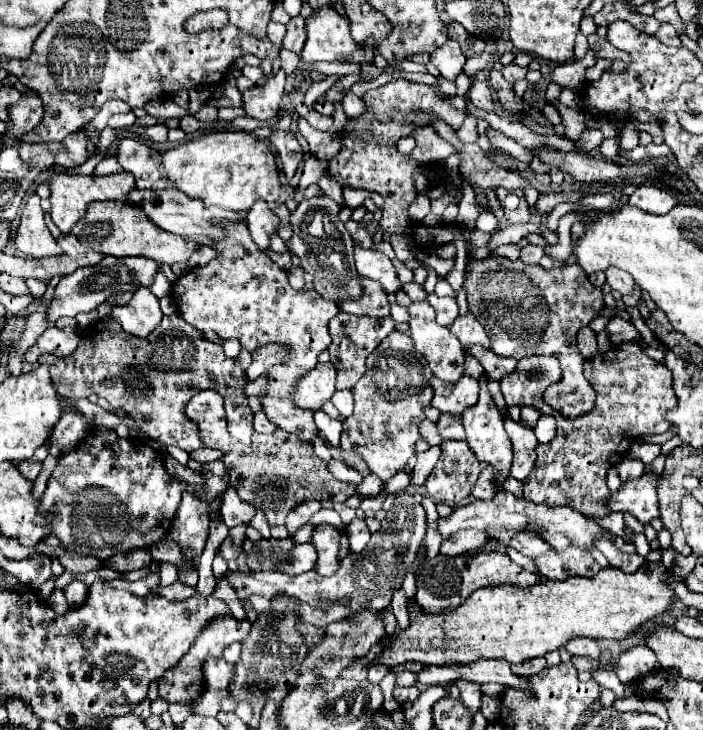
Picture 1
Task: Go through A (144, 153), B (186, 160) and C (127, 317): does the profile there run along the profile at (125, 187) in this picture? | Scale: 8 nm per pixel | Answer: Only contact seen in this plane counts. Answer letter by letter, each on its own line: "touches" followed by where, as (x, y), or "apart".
A: touches (133, 175)
B: apart
C: apart

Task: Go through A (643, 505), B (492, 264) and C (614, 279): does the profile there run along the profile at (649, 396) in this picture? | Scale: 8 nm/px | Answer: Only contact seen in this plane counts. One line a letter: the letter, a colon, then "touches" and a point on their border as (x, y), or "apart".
A: touches (605, 502)
B: touches (581, 416)
C: apart

